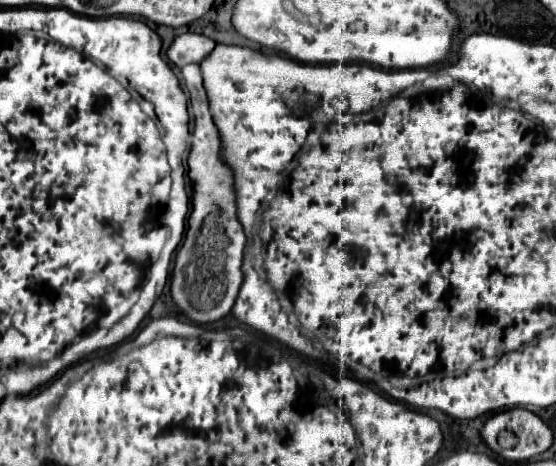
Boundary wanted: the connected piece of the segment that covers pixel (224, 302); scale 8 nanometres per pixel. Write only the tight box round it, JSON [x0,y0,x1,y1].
[171,64,245,324]

